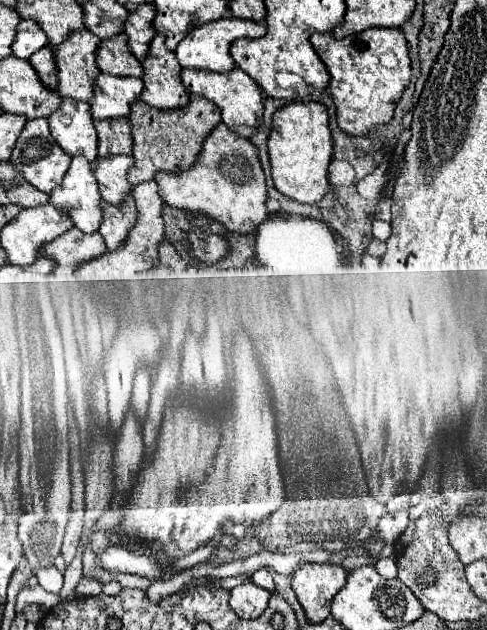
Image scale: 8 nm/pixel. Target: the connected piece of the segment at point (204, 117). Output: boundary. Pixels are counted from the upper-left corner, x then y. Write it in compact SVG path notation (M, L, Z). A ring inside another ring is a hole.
M188 95L190 101L180 109L156 109L142 101L130 103L130 125L132 125L132 141L134 141L134 167L128 173L128 181L132 185L140 185L142 181L154 179L158 171L182 171L192 165L202 149L202 141L206 135L220 123L220 109L208 101L206 97Z

